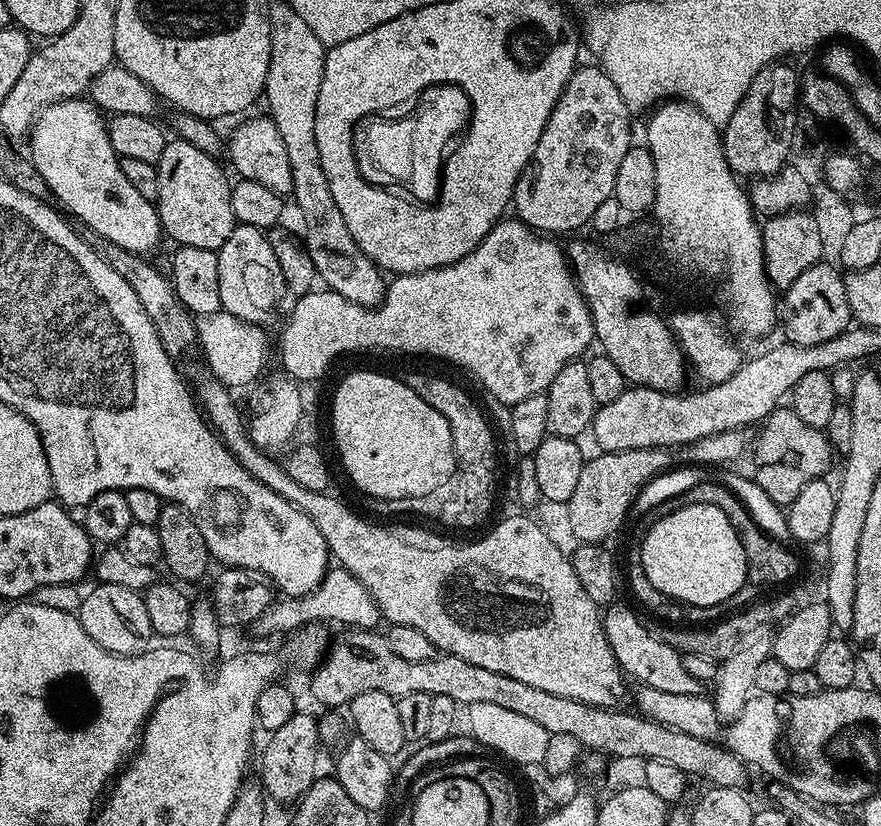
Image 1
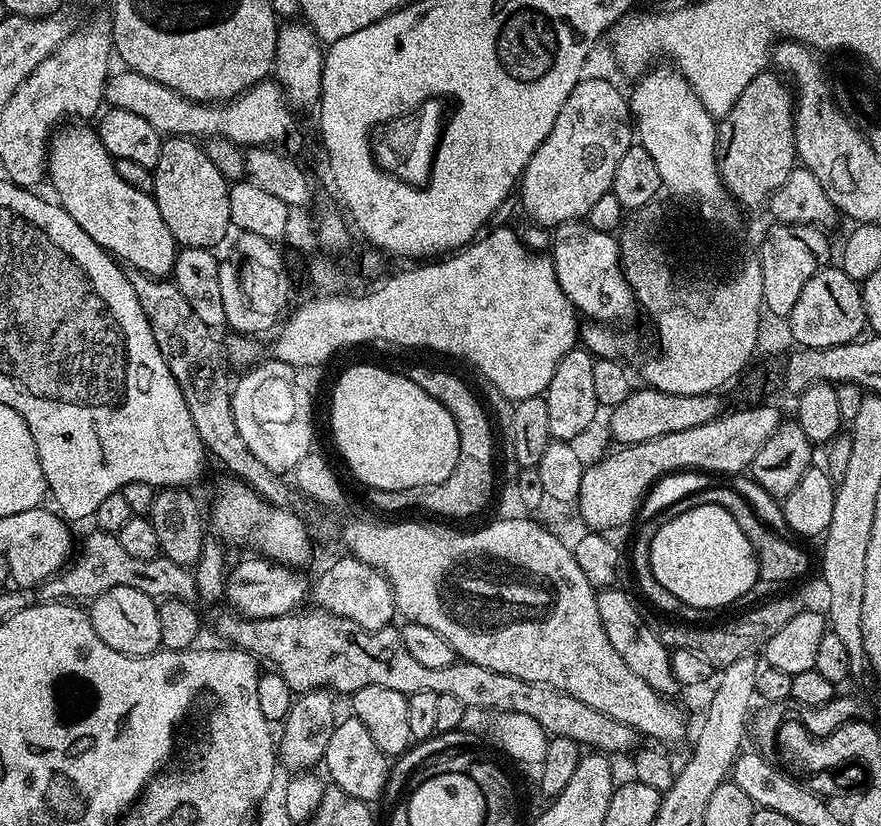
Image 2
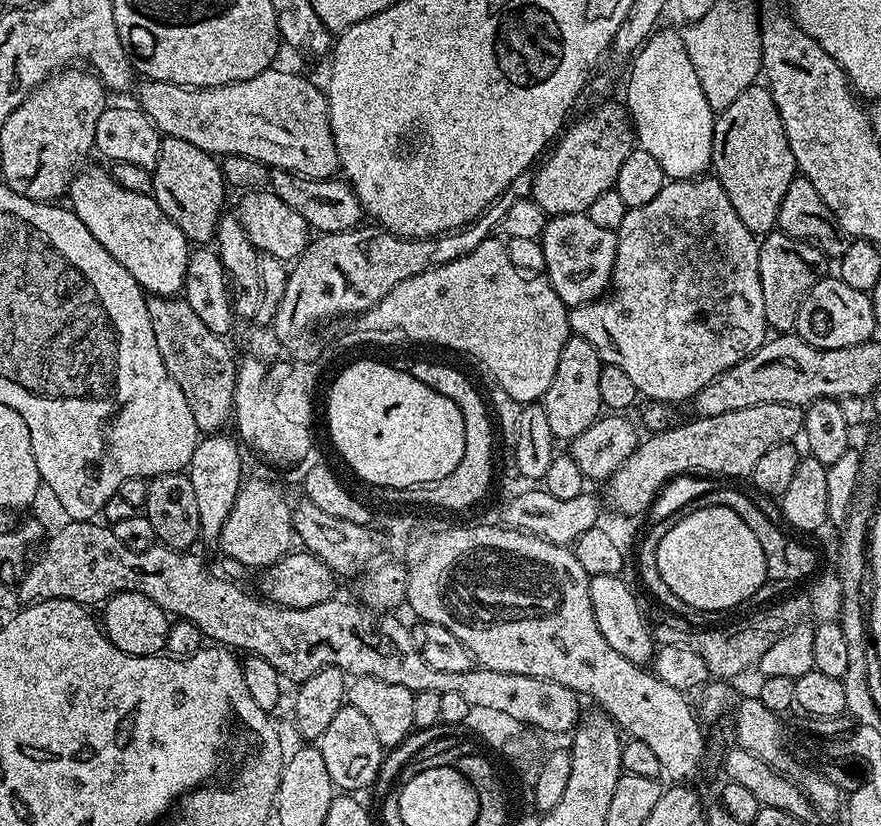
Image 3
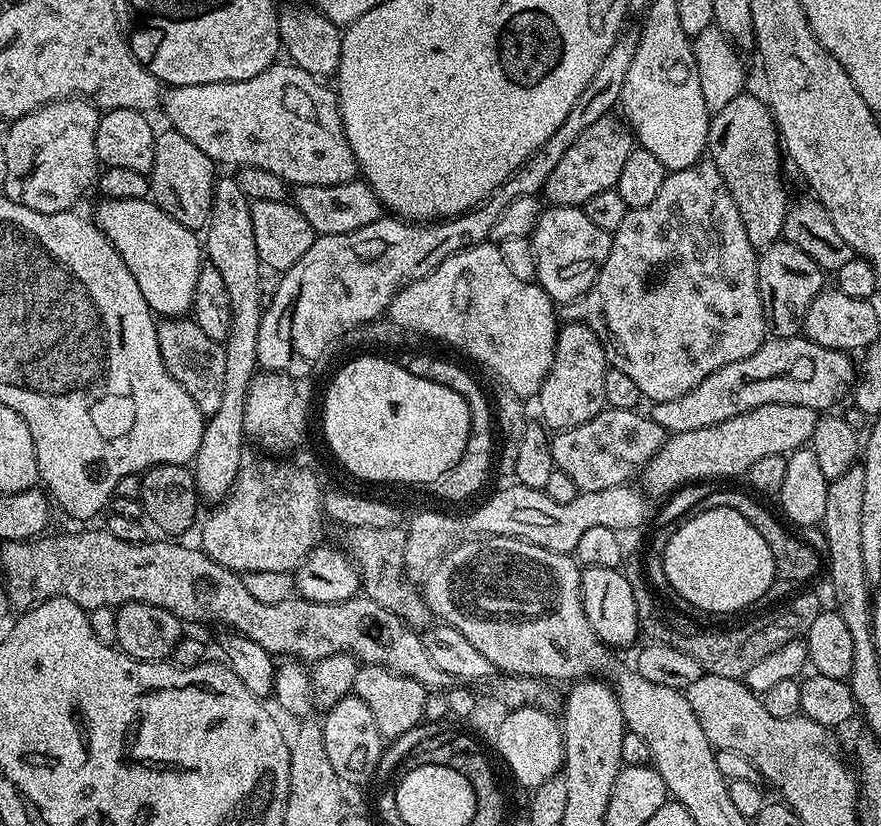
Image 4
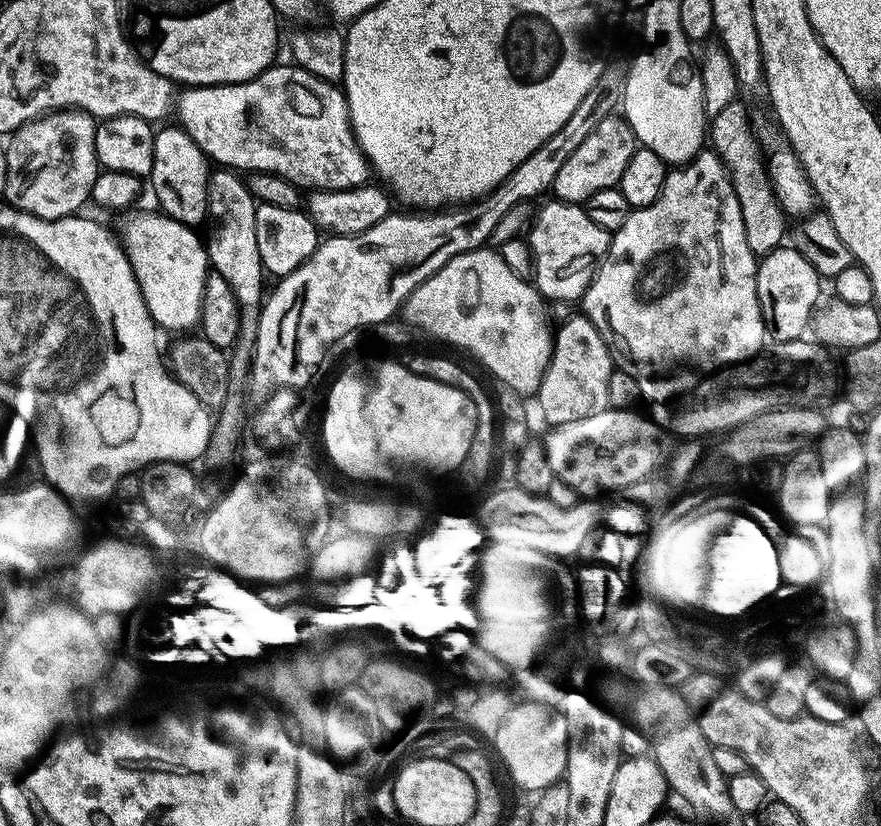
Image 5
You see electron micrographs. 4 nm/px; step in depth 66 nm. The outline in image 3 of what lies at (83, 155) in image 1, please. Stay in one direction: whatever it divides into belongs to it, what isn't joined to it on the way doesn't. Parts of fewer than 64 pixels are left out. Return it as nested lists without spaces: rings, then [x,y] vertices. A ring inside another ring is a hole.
[[[87,168],[77,171],[66,193],[67,199],[72,199],[70,207],[76,217],[106,250],[110,250],[114,262],[122,262],[122,266],[130,270],[134,282],[138,282],[145,293],[175,297],[184,287],[190,241],[174,226],[152,195],[122,190],[122,186],[114,182],[111,171]]]

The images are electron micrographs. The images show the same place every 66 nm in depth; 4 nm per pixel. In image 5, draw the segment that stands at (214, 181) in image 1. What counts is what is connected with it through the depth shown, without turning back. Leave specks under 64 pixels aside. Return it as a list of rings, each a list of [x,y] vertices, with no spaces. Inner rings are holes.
[[[175,127],[159,129],[156,132],[154,166],[150,177],[152,192],[160,203],[158,208],[163,215],[189,226],[200,226],[200,223],[205,223],[208,214],[206,190],[210,175],[210,161],[183,127]]]

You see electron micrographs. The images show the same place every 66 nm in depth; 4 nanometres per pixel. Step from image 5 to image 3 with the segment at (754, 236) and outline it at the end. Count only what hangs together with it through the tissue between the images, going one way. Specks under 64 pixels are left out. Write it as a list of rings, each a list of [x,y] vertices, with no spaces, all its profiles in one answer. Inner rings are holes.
[[[763,83],[750,85],[719,112],[715,122],[711,171],[722,190],[726,190],[730,206],[734,206],[738,218],[742,218],[742,226],[754,234],[767,234],[776,228],[782,198],[786,198],[786,190],[798,174],[772,93]]]

